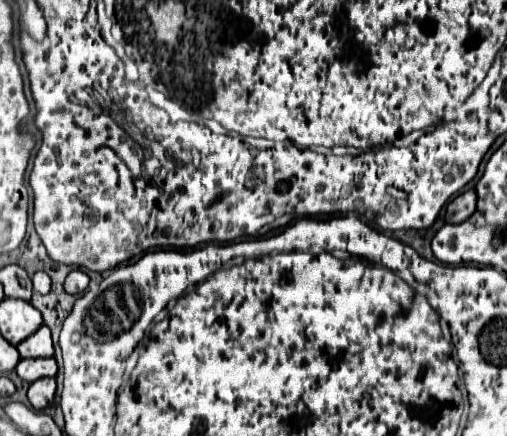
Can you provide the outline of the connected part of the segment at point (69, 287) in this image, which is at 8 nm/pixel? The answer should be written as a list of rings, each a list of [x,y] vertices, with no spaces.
[[[73,270],[65,280],[65,290],[69,294],[81,294],[81,292],[85,292],[87,284],[89,284],[89,276],[81,270]]]

